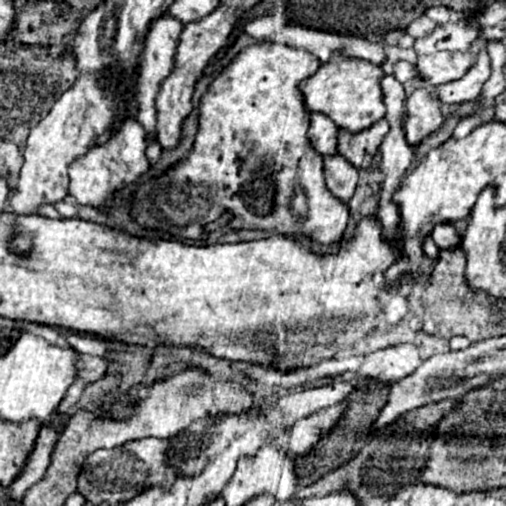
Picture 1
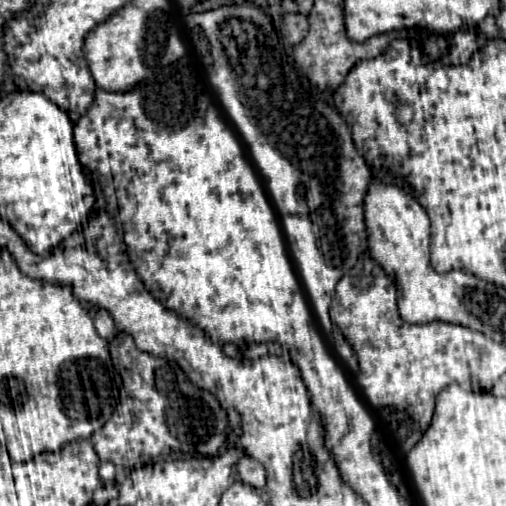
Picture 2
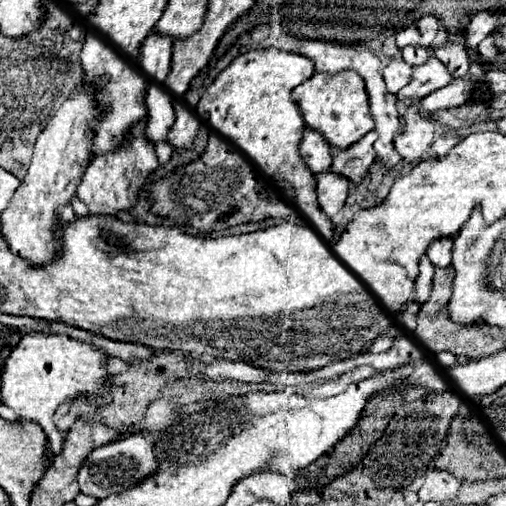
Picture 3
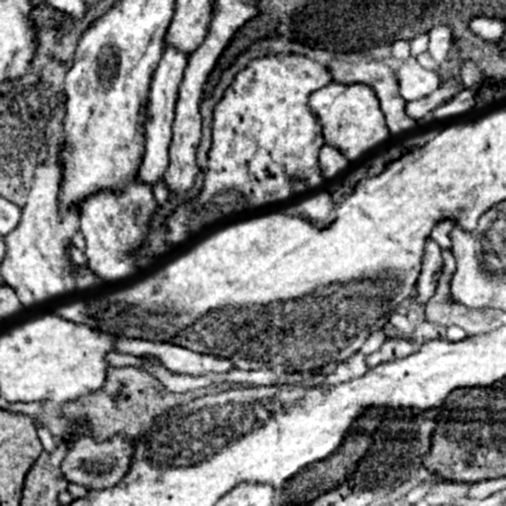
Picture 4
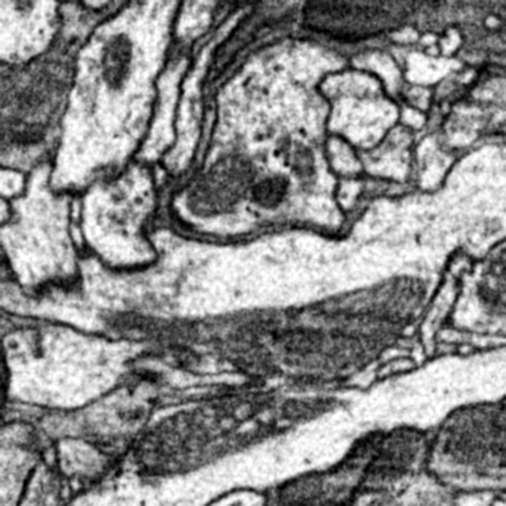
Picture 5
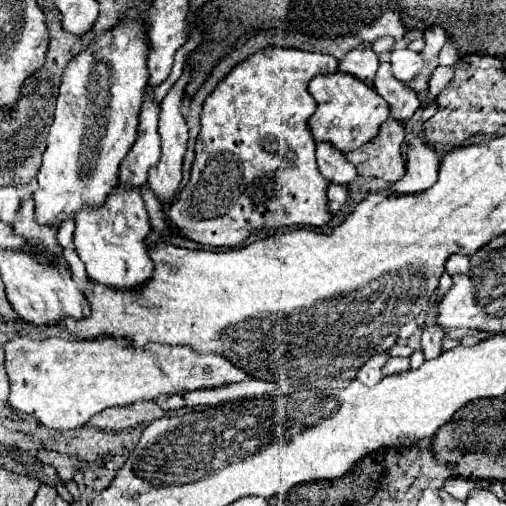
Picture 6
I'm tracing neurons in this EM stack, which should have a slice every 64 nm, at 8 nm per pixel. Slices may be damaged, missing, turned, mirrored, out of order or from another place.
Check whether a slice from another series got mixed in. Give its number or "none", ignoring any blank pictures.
2

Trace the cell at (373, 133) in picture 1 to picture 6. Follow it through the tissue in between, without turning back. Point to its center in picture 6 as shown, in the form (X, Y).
(382, 158)

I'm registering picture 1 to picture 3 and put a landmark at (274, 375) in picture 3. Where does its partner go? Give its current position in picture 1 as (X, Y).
(268, 381)

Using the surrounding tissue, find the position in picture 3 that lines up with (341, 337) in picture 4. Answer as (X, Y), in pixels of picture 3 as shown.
(356, 340)

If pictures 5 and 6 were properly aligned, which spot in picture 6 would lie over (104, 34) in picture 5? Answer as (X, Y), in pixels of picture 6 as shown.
(87, 46)

